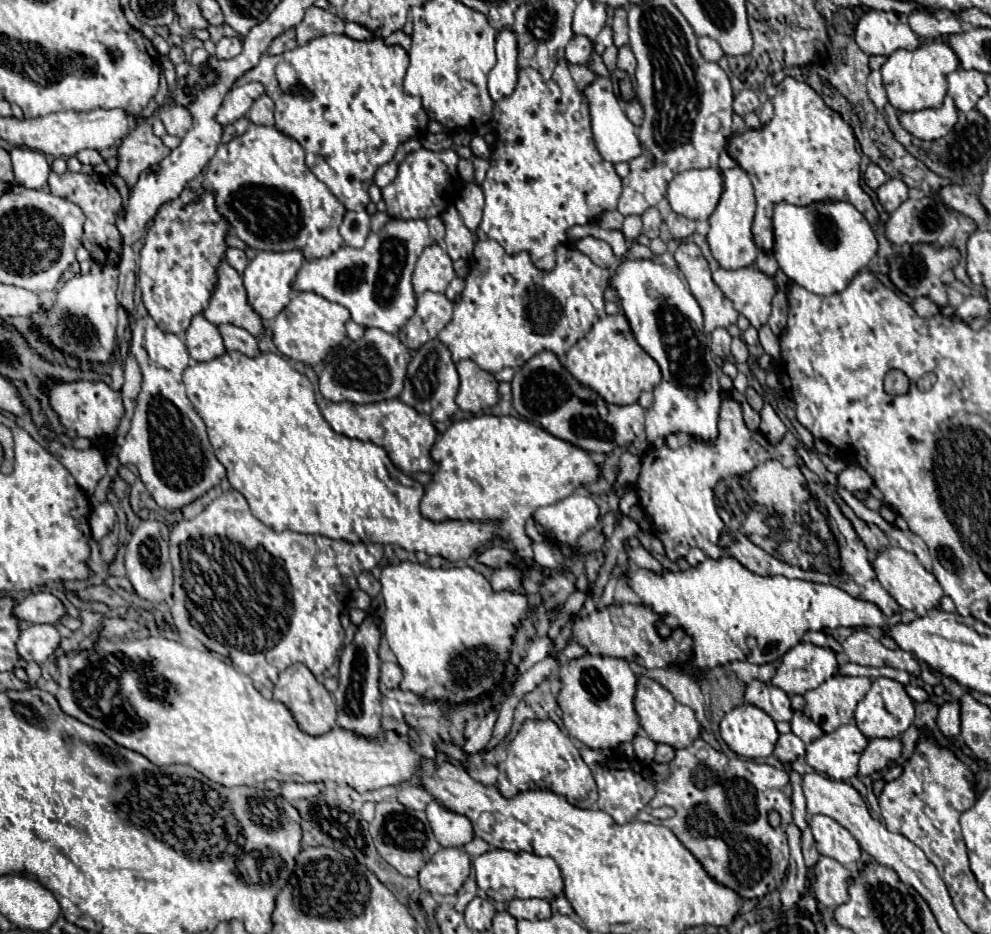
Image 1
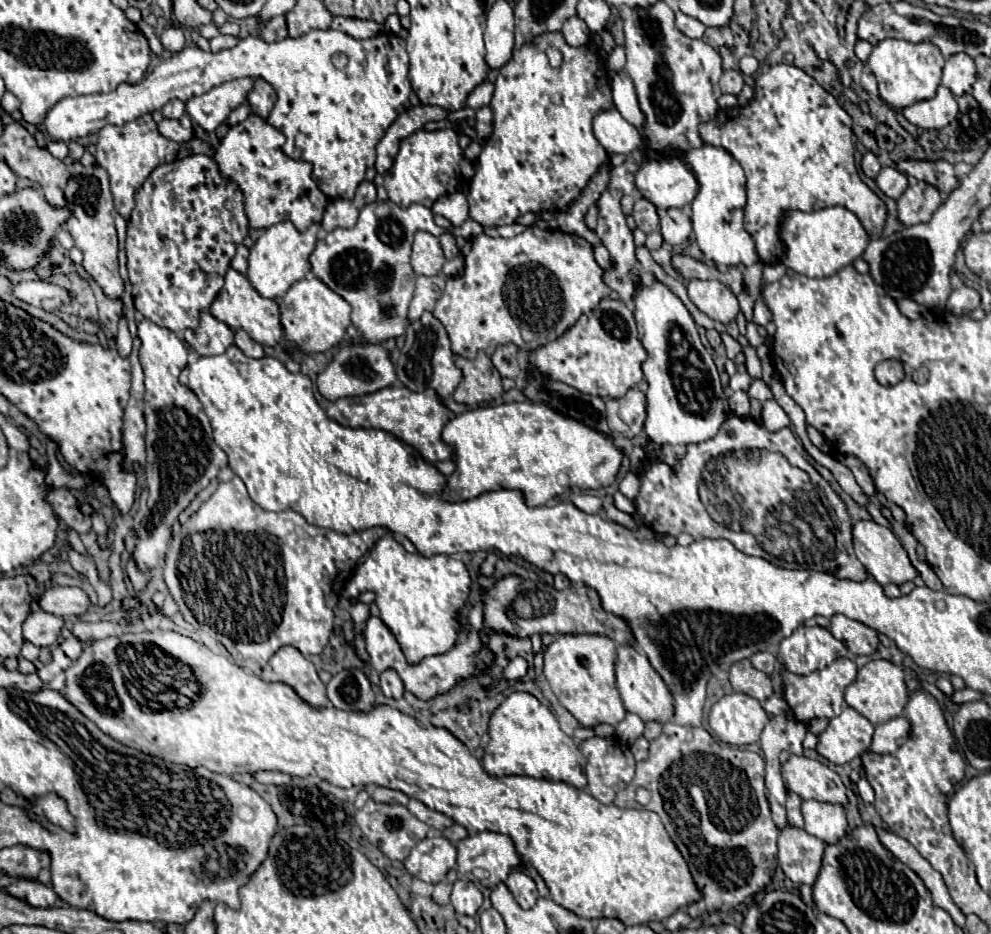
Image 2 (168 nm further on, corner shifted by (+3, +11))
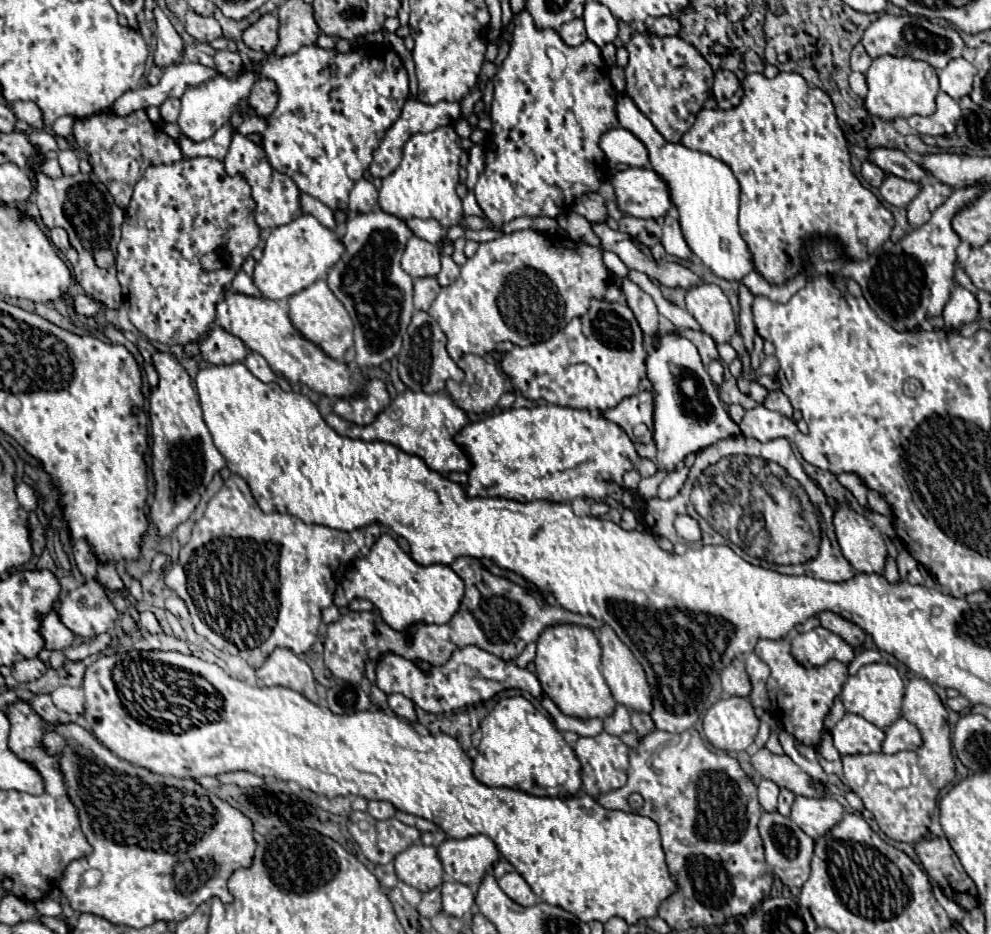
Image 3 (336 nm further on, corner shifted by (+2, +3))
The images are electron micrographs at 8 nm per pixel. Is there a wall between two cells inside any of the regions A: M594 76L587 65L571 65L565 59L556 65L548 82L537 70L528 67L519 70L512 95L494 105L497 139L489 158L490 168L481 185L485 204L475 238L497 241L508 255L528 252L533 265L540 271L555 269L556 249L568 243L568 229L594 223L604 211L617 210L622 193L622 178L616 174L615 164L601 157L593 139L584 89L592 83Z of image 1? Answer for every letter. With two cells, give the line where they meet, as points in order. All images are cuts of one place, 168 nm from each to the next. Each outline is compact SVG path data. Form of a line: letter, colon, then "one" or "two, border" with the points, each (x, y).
A: one

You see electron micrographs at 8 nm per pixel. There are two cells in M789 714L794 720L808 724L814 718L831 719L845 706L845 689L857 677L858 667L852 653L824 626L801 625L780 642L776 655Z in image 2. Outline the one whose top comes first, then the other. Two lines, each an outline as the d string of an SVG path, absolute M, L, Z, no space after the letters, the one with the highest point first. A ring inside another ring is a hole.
M807 625L799 626L789 637L784 638L780 642L779 651L776 655L779 665L785 665L789 672L800 675L822 670L825 666L829 666L834 660L841 657L853 657L842 640L838 640L824 626L807 627Z
M841 657L822 670L815 670L811 674L793 674L787 670L785 665L777 666L777 671L780 672L782 678L789 714L793 715L794 720L808 724L814 718L831 719L842 712L845 706L845 689L853 683L854 677L857 677L858 667L853 657Z

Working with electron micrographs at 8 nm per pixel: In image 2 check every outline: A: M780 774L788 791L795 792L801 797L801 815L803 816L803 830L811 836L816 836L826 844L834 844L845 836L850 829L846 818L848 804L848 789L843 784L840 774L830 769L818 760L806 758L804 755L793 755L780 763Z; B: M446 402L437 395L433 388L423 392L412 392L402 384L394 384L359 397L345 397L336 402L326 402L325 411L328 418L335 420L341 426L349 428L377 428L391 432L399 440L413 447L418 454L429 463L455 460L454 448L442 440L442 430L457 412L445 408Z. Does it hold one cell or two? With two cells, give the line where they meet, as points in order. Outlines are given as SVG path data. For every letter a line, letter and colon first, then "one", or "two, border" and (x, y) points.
A: two, border (802, 800), (817, 799), (838, 802), (845, 807)
B: one

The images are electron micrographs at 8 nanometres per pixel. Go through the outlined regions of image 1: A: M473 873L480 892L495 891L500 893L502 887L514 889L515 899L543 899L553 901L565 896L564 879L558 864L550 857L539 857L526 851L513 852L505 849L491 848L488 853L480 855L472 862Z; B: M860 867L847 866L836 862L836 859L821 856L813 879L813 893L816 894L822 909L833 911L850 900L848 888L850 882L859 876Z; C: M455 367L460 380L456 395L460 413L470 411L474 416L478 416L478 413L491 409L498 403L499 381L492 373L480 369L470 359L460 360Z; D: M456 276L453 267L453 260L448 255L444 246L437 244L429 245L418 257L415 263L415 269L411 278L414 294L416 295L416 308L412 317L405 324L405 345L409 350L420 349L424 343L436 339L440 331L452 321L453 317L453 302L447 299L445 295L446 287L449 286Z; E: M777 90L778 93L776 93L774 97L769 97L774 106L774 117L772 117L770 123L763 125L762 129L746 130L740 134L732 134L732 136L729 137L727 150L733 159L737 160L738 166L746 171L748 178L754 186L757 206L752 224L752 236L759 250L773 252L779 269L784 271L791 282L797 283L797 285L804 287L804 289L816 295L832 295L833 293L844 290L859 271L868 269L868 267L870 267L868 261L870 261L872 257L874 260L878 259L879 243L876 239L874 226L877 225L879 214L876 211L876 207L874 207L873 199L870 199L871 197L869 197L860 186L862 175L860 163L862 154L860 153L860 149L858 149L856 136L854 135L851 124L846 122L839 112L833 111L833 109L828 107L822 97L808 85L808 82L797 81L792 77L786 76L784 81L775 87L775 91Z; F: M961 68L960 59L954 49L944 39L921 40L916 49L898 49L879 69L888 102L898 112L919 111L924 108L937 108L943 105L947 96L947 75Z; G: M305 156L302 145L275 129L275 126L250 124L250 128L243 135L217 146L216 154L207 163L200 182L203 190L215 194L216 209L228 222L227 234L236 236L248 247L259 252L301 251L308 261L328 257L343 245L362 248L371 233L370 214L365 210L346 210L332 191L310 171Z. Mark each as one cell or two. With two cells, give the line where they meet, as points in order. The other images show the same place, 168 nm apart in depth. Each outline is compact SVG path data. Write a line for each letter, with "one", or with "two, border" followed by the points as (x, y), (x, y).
A: one
B: one
C: one
D: two, border (443, 293), (426, 290), (416, 295)
E: two, border (874, 225), (846, 200), (825, 198), (805, 205), (782, 200), (772, 210), (771, 250)
F: one
G: two, border (347, 210), (343, 215), (338, 230), (345, 244)

